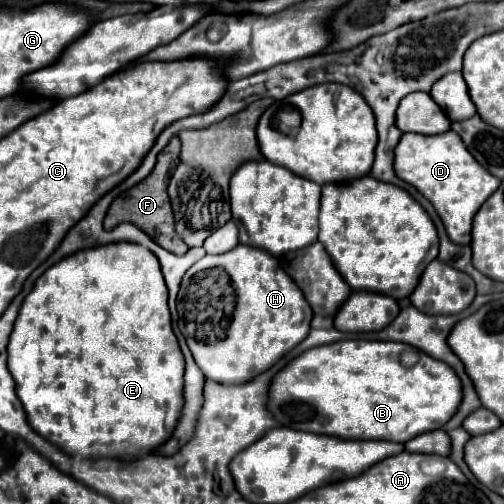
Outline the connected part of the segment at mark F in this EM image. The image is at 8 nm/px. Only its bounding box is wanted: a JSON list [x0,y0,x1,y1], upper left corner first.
[105,137,187,255]

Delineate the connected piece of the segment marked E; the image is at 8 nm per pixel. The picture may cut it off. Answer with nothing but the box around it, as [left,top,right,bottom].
[9,243,185,461]

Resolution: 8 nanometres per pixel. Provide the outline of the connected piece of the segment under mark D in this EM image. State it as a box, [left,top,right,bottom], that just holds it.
[395,131,499,245]

